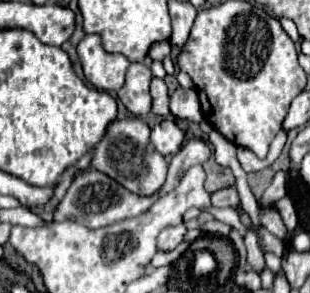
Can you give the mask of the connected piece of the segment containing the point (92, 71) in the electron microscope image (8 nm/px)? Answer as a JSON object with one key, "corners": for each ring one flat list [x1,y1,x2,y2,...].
{"corners":[[87,34,79,42,77,52,83,64,85,78,95,88,113,92,125,84,125,72,131,62,123,54,111,54,103,50,97,34]]}

